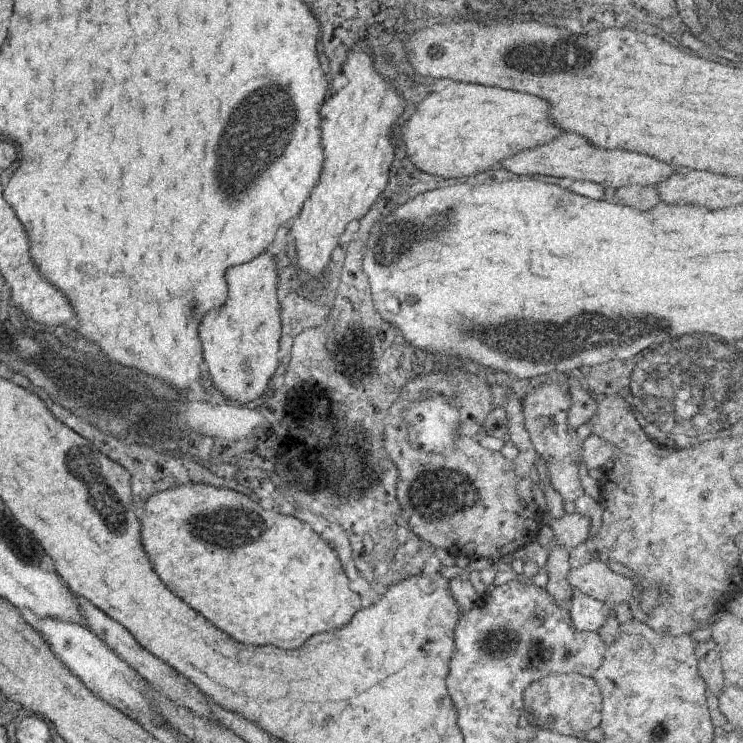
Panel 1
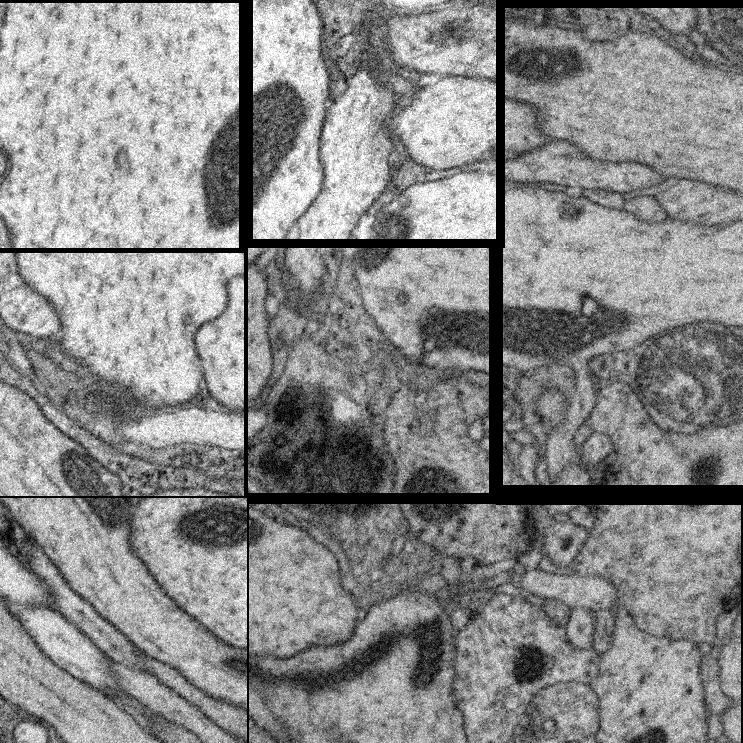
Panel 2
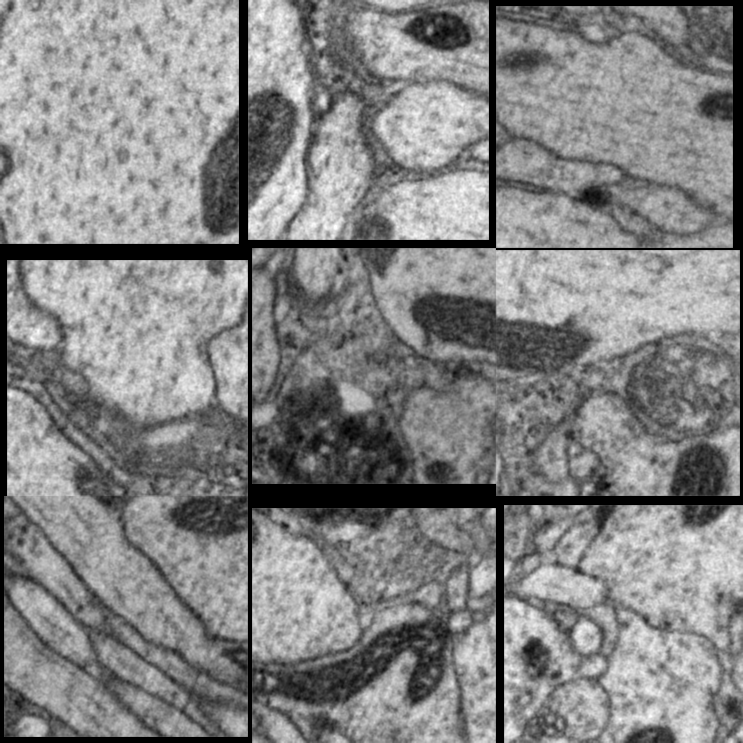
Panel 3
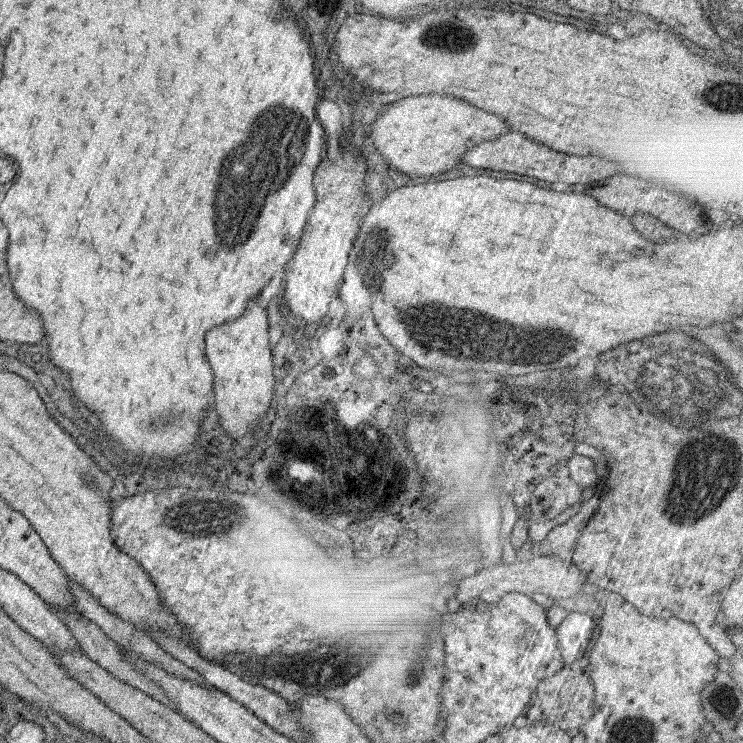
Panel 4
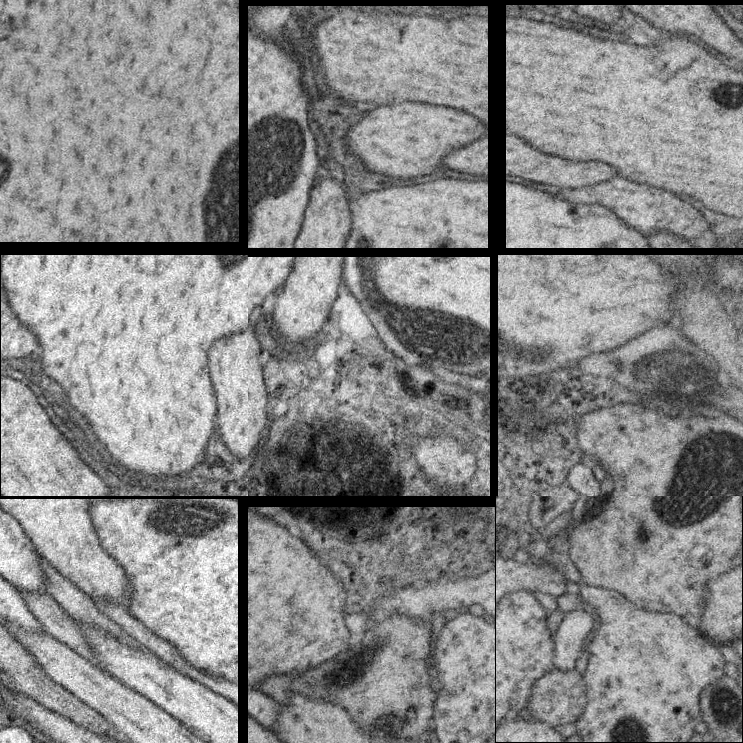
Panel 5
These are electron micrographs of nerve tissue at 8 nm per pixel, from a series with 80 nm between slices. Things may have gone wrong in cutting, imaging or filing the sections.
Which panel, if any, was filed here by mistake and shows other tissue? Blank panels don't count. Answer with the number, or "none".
none

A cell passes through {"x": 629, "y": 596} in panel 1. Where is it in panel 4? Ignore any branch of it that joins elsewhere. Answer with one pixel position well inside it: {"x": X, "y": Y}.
{"x": 549, "y": 575}

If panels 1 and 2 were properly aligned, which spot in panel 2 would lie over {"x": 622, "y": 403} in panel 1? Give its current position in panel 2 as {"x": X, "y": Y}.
{"x": 629, "y": 393}

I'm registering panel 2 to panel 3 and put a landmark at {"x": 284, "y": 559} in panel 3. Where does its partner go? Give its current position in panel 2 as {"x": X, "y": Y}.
{"x": 281, "y": 555}

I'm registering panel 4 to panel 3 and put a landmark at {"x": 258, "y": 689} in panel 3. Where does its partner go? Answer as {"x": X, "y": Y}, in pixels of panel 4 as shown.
{"x": 255, "y": 677}

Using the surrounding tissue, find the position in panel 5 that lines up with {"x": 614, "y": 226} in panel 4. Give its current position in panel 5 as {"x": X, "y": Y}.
{"x": 624, "y": 230}

